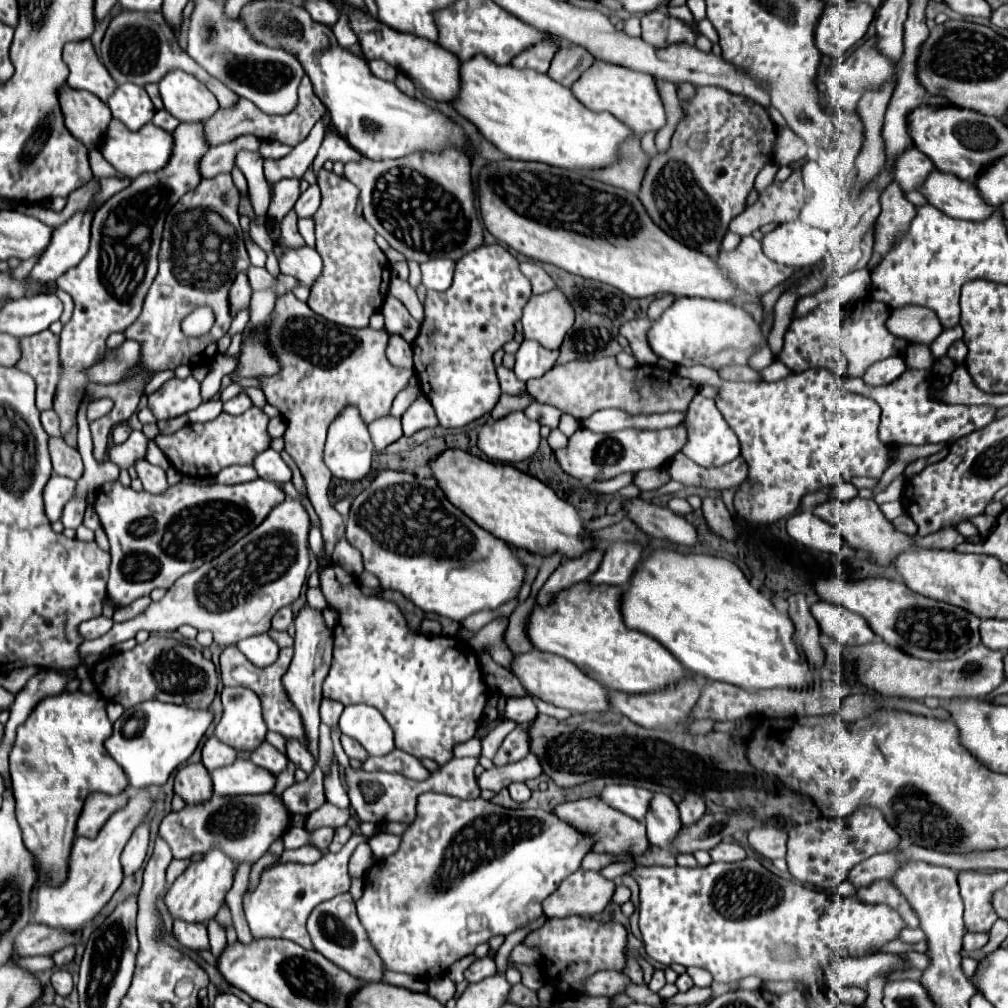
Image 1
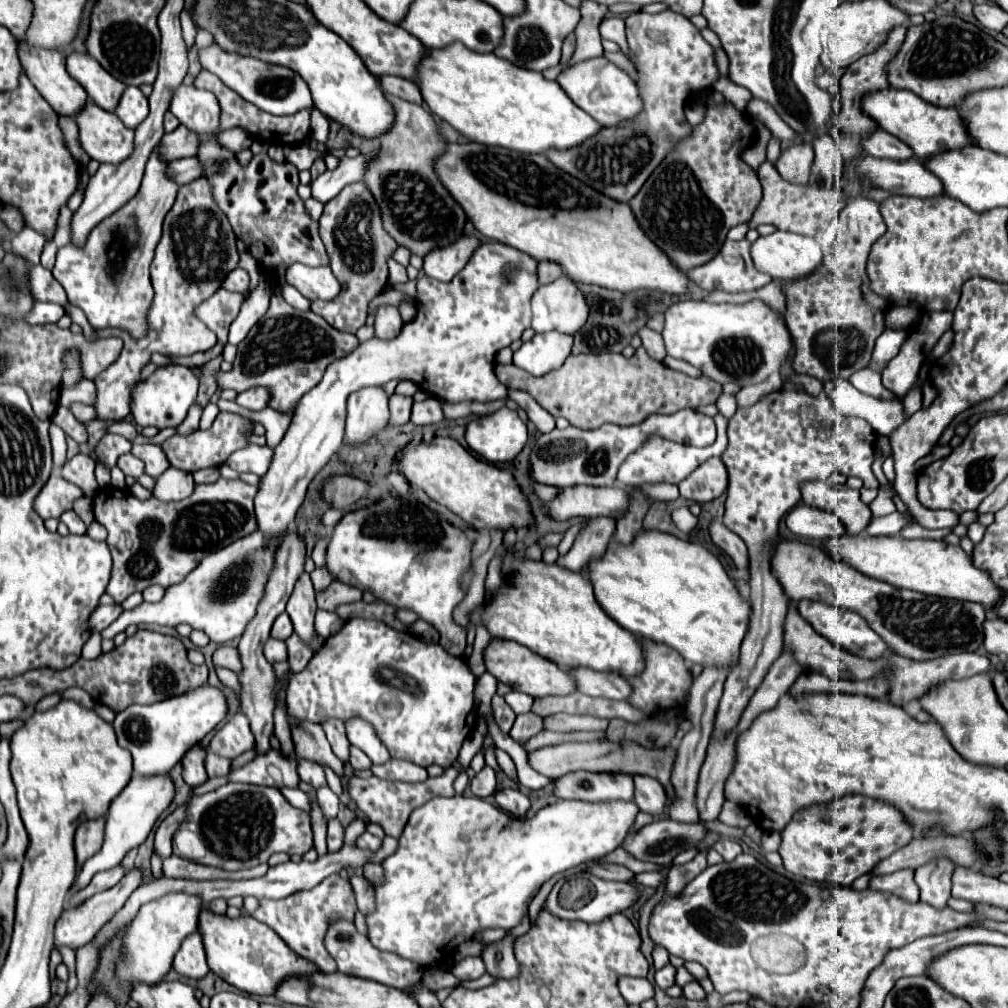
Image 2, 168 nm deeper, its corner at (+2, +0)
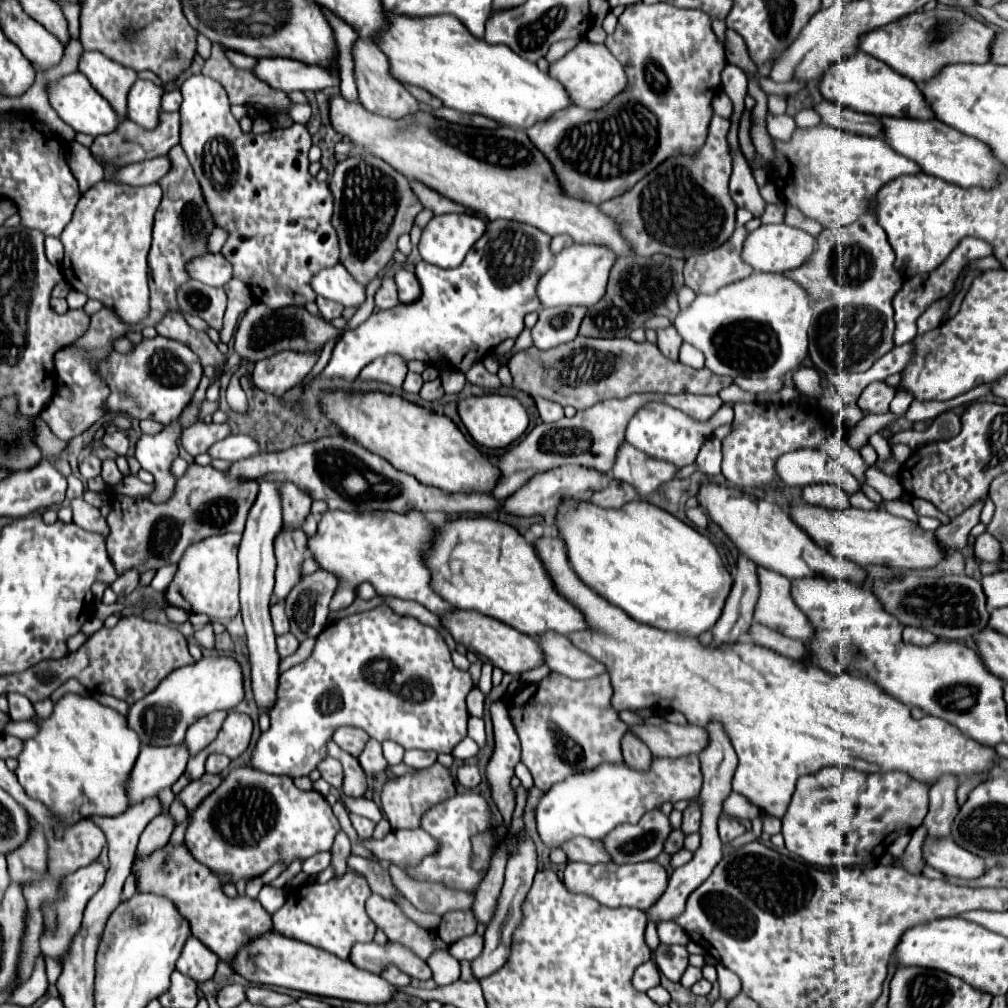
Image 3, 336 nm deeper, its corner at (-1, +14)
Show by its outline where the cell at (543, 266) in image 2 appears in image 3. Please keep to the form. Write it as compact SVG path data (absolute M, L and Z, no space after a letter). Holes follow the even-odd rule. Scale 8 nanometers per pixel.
M562 234L562 236L554 236L554 238L552 238L552 244L550 244L550 250L552 250L552 254L558 254L558 252L562 252L564 248L572 246L572 244L574 244L572 238L568 238L566 234Z

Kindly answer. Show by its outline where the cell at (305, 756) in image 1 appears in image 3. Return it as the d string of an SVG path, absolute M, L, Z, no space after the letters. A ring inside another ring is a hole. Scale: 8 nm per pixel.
M324 758L324 760L318 764L318 770L320 770L322 778L324 778L326 782L330 782L334 788L340 788L340 786L342 786L344 774L342 774L340 762L336 762L334 758Z

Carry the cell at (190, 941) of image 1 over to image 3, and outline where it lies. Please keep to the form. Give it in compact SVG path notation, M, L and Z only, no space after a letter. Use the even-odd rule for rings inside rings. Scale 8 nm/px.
M190 936L176 962L176 970L180 970L182 974L190 976L196 982L204 982L214 976L216 964L218 964L216 954L212 954L196 936Z

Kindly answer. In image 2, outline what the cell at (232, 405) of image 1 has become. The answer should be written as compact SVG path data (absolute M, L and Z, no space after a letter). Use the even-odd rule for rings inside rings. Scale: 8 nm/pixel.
M249 388L241 394L237 394L235 402L249 410L263 410L263 408L267 408L267 402L269 402L269 390L267 388Z

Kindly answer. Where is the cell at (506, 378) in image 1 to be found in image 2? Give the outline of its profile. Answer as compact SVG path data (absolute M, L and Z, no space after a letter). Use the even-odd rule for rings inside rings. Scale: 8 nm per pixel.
M509 390L509 398L515 400L515 402L527 412L529 420L537 426L539 432L551 432L551 430L555 428L555 418L553 418L547 410L543 410L543 408L529 396L529 394Z

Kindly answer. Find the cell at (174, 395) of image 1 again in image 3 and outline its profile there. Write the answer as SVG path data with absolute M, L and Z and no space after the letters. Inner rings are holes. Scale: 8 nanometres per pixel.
M156 336L152 340L144 338L130 354L112 352L112 358L100 366L100 374L104 374L112 390L108 396L108 412L124 412L130 418L150 418L168 424L172 418L180 416L192 400L202 378L202 366L188 346Z

